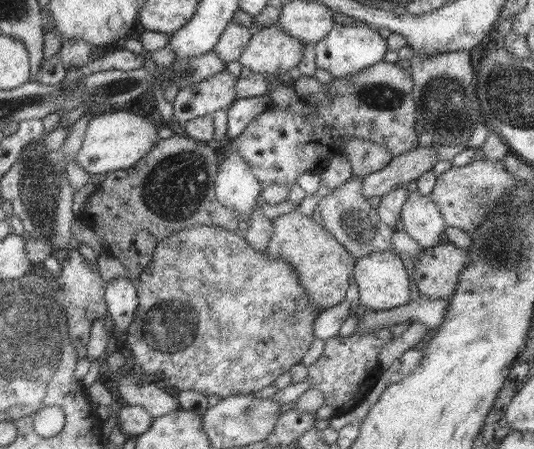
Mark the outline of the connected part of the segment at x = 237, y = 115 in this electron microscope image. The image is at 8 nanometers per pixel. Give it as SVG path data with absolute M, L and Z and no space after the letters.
M269 94L257 97L237 98L228 109L228 130L227 137L237 139L241 132L262 113L270 109L277 109L273 98Z

